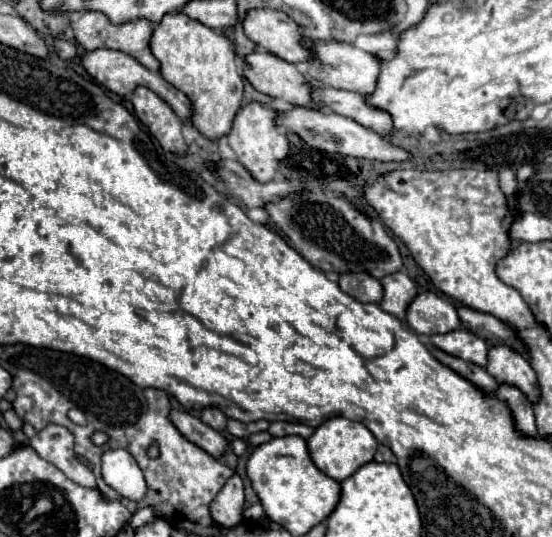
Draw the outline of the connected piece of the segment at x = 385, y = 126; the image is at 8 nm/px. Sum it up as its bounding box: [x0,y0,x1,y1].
[313,86,393,134]

